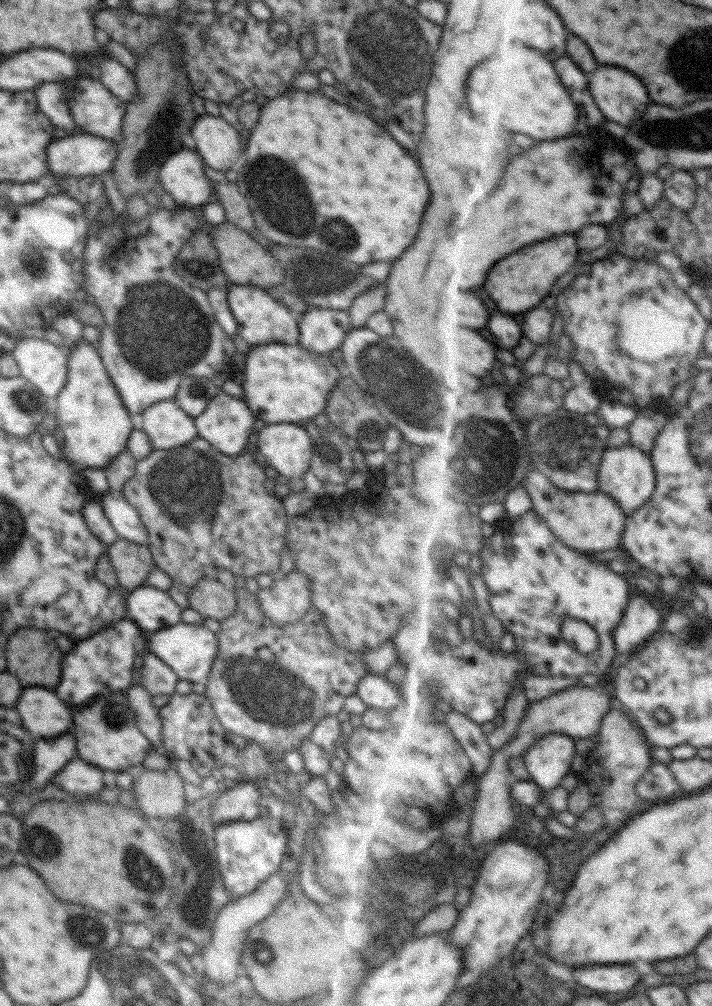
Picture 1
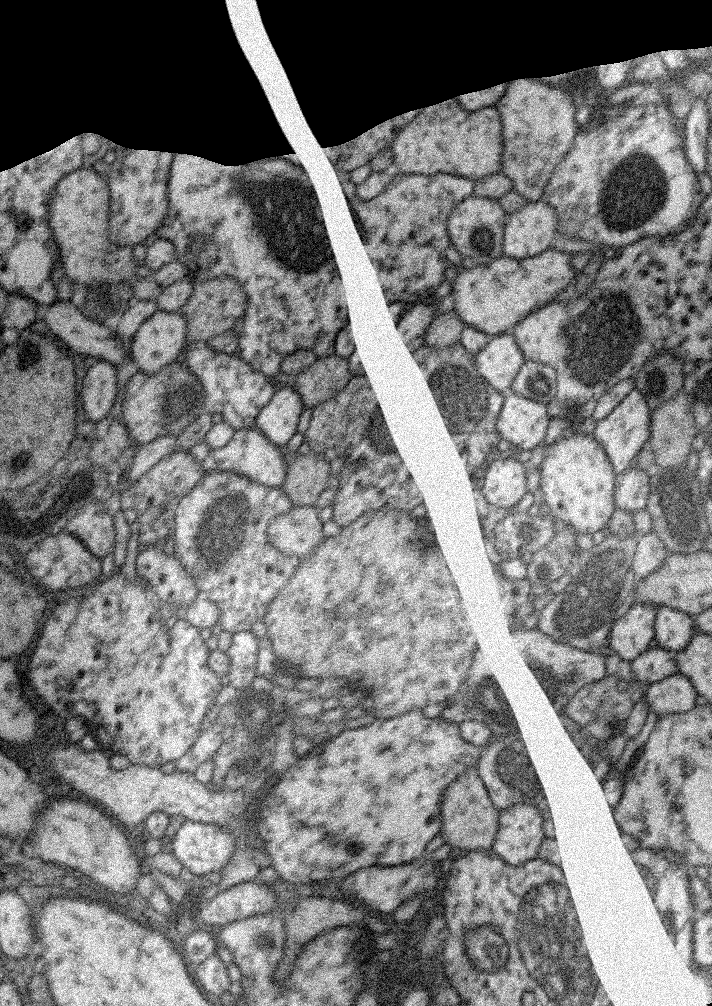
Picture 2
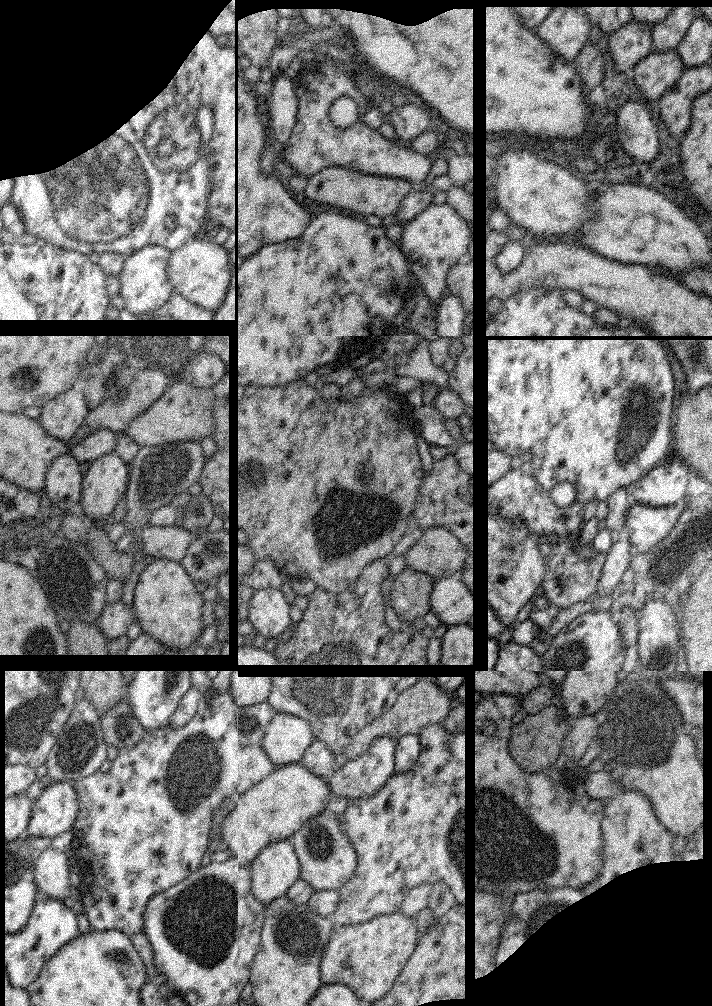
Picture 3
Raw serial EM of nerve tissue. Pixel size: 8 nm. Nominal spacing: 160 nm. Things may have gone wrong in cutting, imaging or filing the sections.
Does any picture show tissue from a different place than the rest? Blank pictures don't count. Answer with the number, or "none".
none

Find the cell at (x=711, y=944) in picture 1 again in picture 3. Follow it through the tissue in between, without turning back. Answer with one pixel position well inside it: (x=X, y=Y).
(x=565, y=29)

